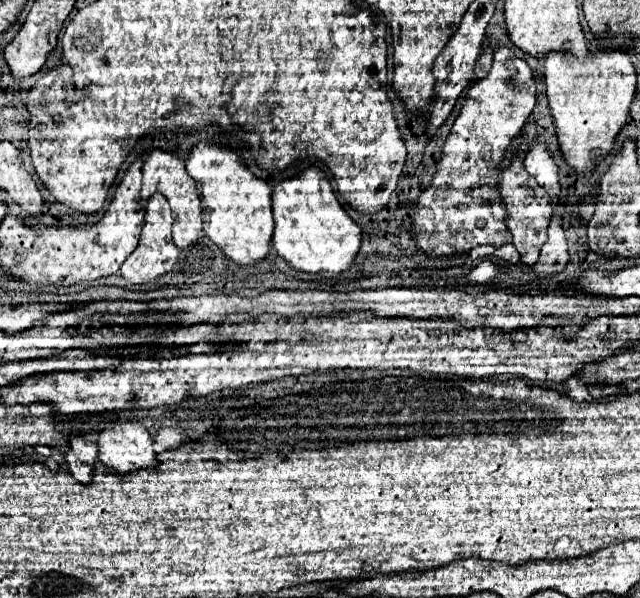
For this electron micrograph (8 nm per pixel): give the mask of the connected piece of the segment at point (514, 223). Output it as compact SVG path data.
M520 151L510 167L502 169L500 173L500 179L502 179L502 185L500 185L500 195L506 203L506 209L508 209L508 229L512 233L512 243L514 247L520 251L520 263L522 265L528 265L532 267L540 255L540 249L542 245L546 243L548 235L548 225L550 225L550 219L552 219L552 203L550 203L550 197L546 195L546 191L542 187L538 187L536 179L532 175L528 175L524 171L524 165L522 165L522 159L524 159L524 151Z

